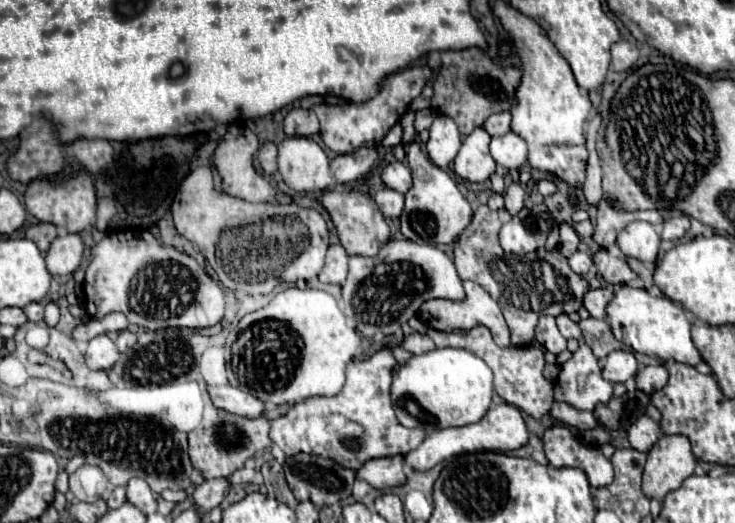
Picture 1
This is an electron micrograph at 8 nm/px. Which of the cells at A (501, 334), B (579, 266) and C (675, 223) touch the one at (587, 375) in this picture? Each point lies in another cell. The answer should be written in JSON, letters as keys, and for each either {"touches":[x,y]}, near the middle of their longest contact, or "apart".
{"A":"apart","B":"apart","C":"apart"}

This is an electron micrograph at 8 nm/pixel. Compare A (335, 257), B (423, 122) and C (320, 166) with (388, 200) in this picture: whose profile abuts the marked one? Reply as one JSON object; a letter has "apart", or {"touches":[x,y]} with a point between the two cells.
{"A":"apart","B":"apart","C":"apart"}

